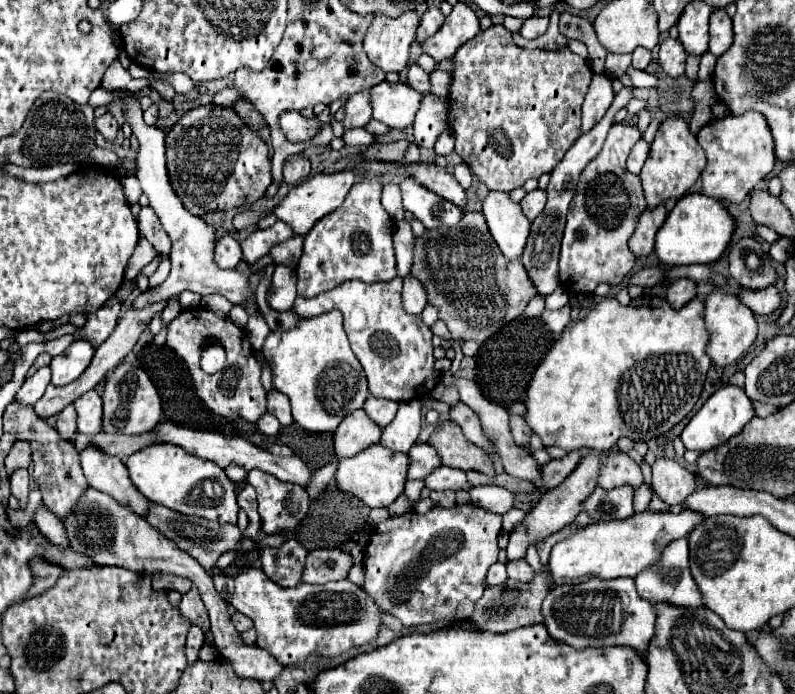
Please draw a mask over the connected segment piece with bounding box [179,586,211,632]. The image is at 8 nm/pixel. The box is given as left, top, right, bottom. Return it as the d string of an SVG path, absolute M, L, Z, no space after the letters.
M195 586L189 594L183 596L183 604L179 604L179 610L181 610L181 614L185 614L185 620L189 620L193 626L199 626L203 632L205 632L205 628L211 628L207 610L205 610L199 590Z

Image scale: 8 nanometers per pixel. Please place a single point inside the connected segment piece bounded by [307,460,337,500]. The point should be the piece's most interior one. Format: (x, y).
(324, 476)

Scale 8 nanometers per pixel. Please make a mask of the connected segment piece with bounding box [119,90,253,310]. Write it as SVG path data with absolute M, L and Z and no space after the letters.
M121 90L119 100L123 104L123 116L125 122L131 126L133 134L139 140L139 152L137 152L137 180L143 188L143 194L149 198L149 206L153 208L153 212L157 214L157 218L161 220L165 232L171 238L171 252L169 252L169 260L171 260L171 274L169 278L151 288L151 292L143 292L141 296L137 296L133 300L135 310L147 308L151 304L157 302L165 302L173 296L179 296L183 290L193 290L199 294L221 294L225 296L229 302L243 298L243 292L249 294L249 300L253 304L253 292L249 288L249 280L243 274L235 274L235 270L221 270L215 268L215 262L211 260L213 256L213 246L215 246L215 226L205 224L199 216L193 216L181 202L181 198L175 194L171 180L169 180L169 172L167 172L167 162L165 162L165 136L157 126L147 126L143 124L143 108L141 102L131 96L129 90Z

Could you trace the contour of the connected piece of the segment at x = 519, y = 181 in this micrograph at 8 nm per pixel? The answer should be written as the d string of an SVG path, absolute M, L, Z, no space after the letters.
M489 26L487 30L481 30L473 40L465 42L463 46L457 48L455 56L451 58L453 62L453 70L451 74L451 84L449 84L449 128L455 134L455 152L463 158L463 162L467 162L467 166L471 168L473 174L477 174L477 178L489 186L489 190L497 190L497 192L511 192L513 188L521 188L529 178L539 178L545 172L551 172L555 168L555 164L565 156L567 148L571 148L571 144L581 136L581 104L583 98L587 94L587 86L591 82L593 70L589 68L587 60L583 60L579 54L573 54L569 48L561 48L561 50L543 50L543 48L521 48L515 44L513 40L513 32L509 32L505 26Z

